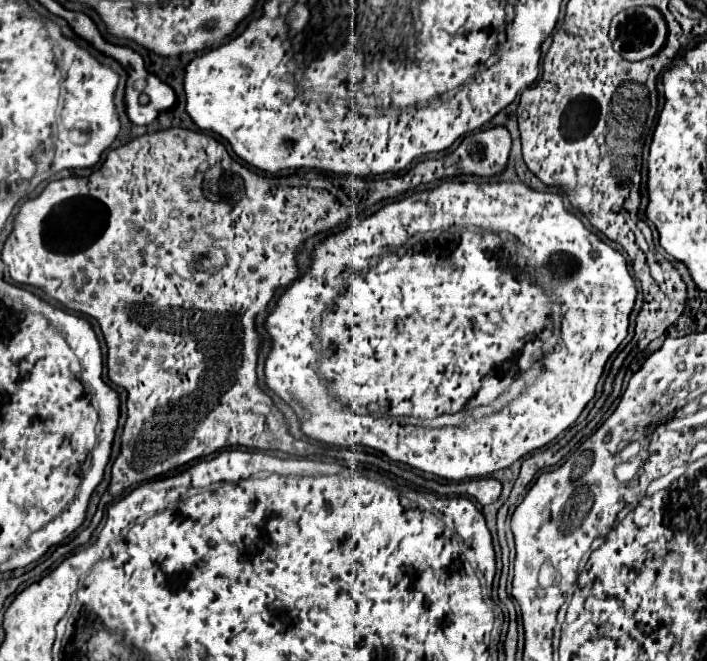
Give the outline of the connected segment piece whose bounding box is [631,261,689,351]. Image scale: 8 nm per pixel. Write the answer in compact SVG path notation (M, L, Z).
M659 261L657 265L659 265L659 269L655 273L653 273L651 267L649 267L649 273L647 271L639 273L639 281L643 285L643 297L645 299L643 299L643 309L641 309L636 319L635 339L631 341L631 343L635 343L637 351L643 351L649 341L663 335L665 329L683 315L683 311L687 307L687 301L689 301L687 299L687 285L681 279L679 271L667 261Z

